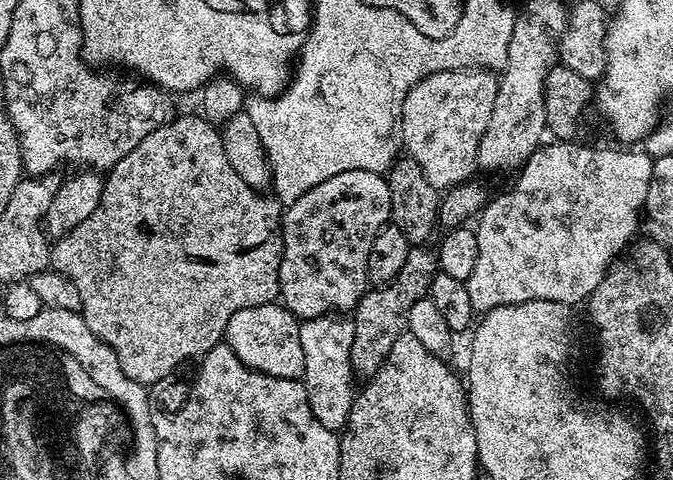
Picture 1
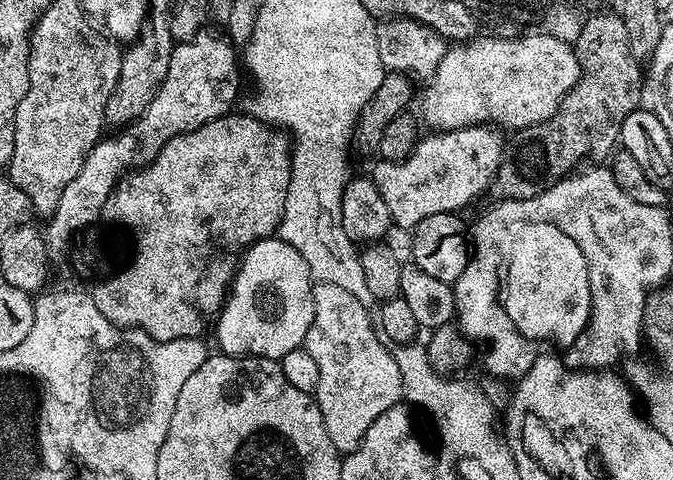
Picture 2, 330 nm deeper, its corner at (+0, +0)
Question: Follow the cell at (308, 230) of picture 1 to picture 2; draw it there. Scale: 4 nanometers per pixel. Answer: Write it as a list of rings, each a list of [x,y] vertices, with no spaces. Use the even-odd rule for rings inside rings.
[[[471,124],[465,128],[451,128],[449,132],[433,131],[432,136],[421,135],[417,139],[414,150],[404,160],[375,161],[370,172],[370,178],[374,186],[378,186],[378,194],[382,194],[382,202],[392,215],[393,225],[398,229],[411,230],[416,227],[422,218],[430,218],[430,214],[442,214],[443,212],[459,213],[460,208],[467,206],[471,200],[479,198],[483,192],[487,193],[492,187],[492,180],[504,157],[506,147],[505,137],[500,137],[501,129],[487,124]]]

